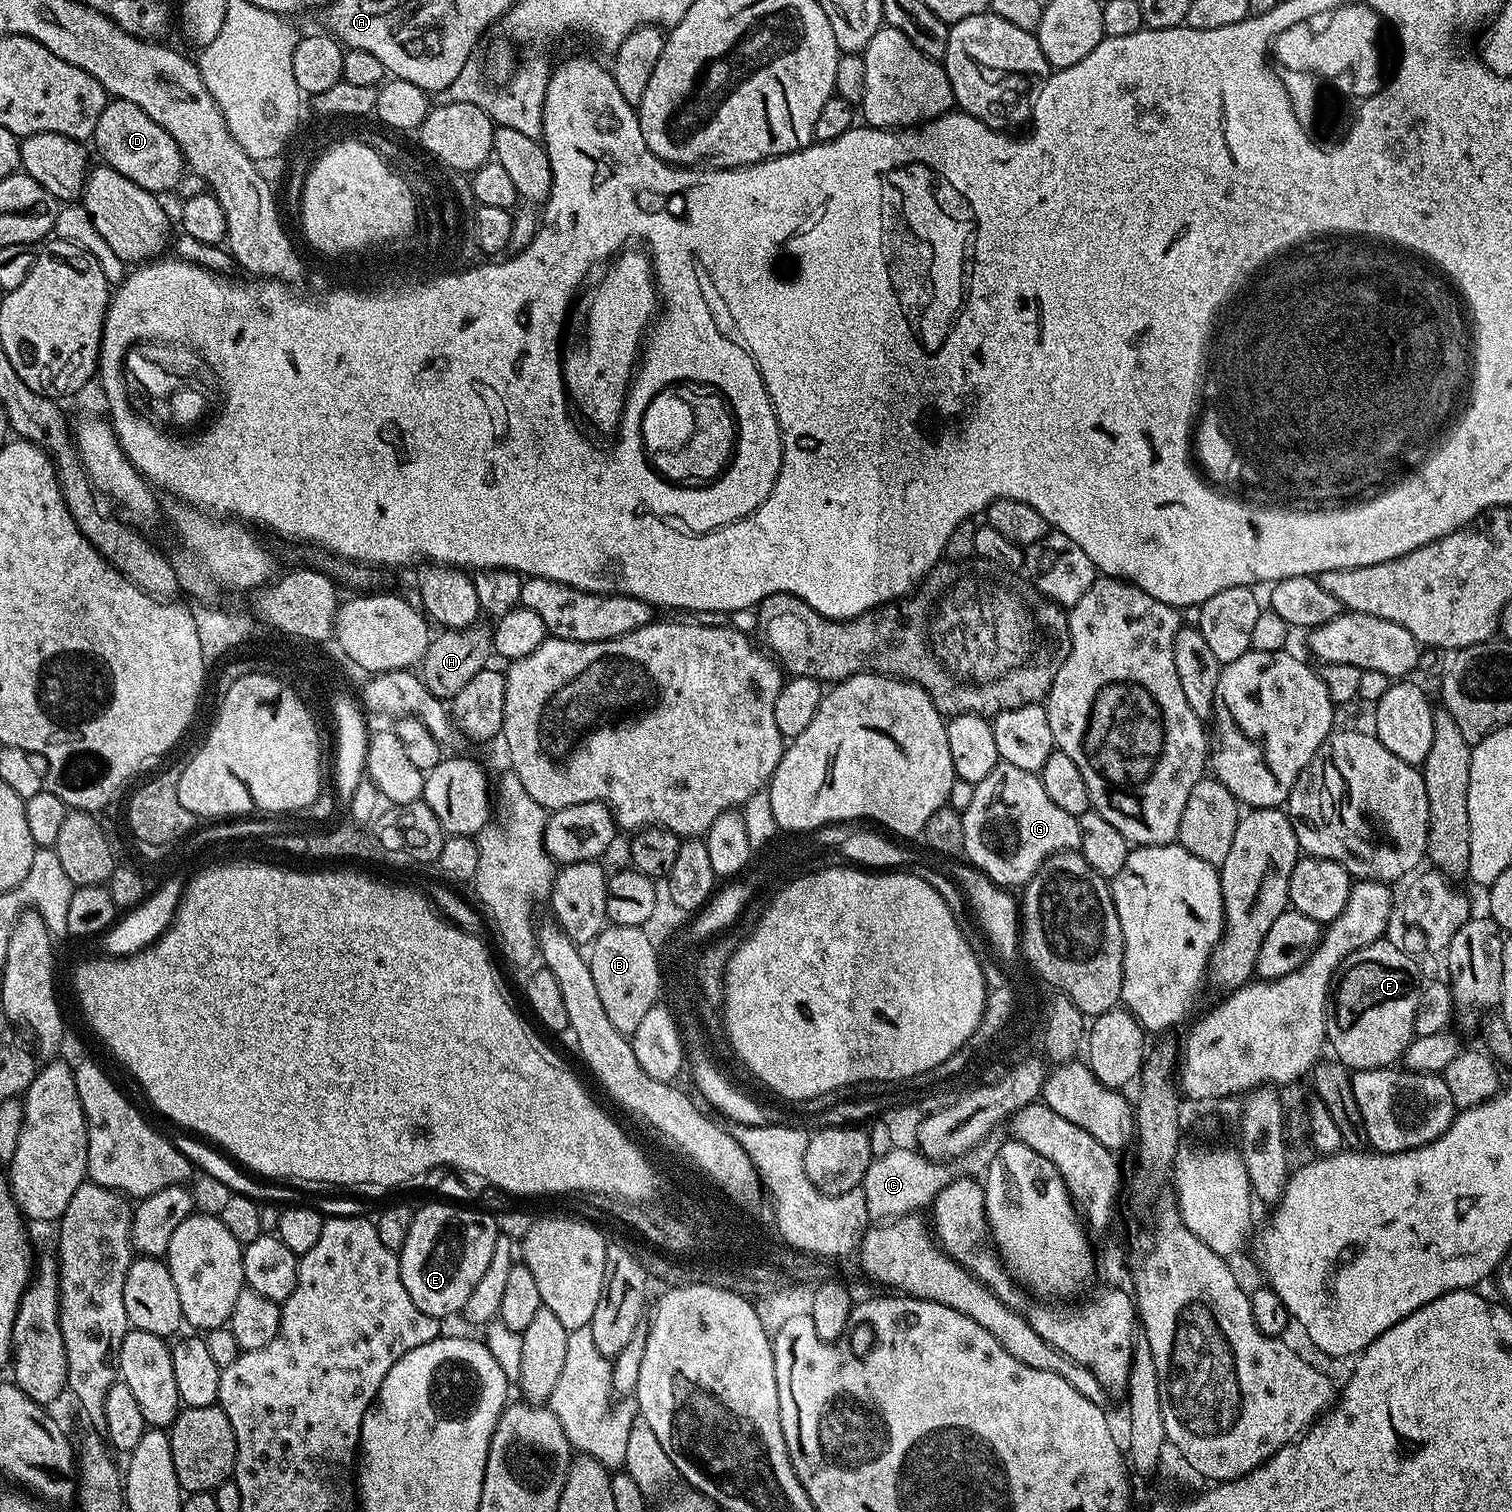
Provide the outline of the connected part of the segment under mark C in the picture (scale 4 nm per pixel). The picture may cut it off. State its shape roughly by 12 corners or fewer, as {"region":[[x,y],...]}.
{"region":[[995,1127],[949,1162],[910,1146],[873,1157],[861,1184],[871,1221],[929,1207],[956,1180],[983,1180],[1010,1139]]}

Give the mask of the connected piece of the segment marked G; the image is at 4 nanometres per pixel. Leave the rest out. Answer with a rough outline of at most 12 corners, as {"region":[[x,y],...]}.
{"region":[[1003,762],[962,813],[964,856],[1023,886],[1080,821]]}

